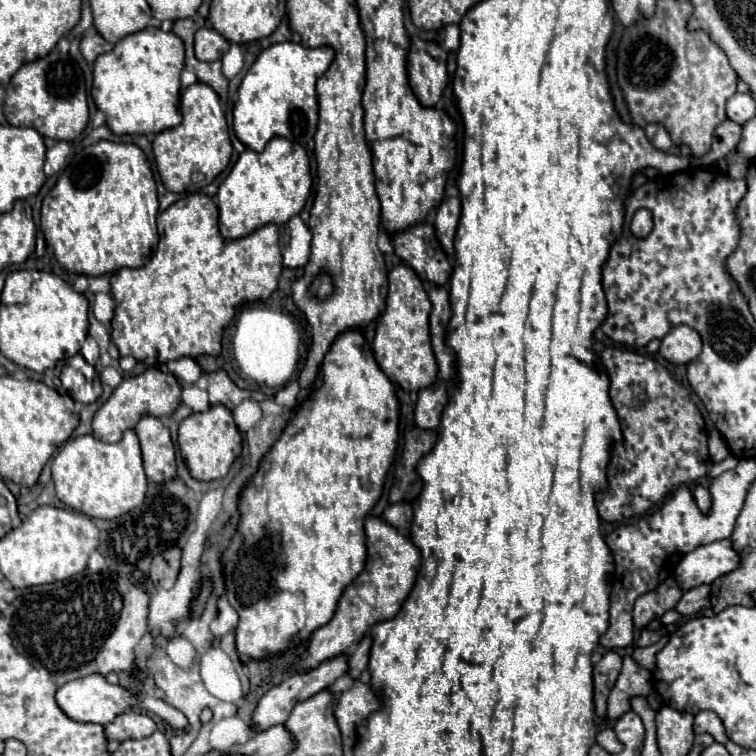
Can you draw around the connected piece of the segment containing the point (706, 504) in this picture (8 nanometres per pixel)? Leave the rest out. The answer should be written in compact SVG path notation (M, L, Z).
M698 485L694 489L694 499L696 499L696 503L698 503L698 507L700 507L702 513L708 513L712 509L712 497L710 497L710 493L708 493L706 487Z

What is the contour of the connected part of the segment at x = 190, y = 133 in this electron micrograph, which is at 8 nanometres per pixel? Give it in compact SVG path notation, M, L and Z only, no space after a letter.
M194 83L182 91L182 123L156 135L152 147L158 174L172 193L196 193L210 185L228 165L232 155L228 123L220 99L210 85Z

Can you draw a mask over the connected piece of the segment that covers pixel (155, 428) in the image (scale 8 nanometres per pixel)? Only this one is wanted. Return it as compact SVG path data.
M146 415L134 427L138 439L142 439L142 459L146 477L154 483L164 483L176 477L176 457L170 431L160 419Z

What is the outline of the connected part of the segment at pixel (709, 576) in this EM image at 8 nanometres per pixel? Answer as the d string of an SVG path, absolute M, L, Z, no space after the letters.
M720 539L700 545L677 564L675 578L683 591L696 585L712 584L714 579L740 567L740 553L732 547L732 539Z

